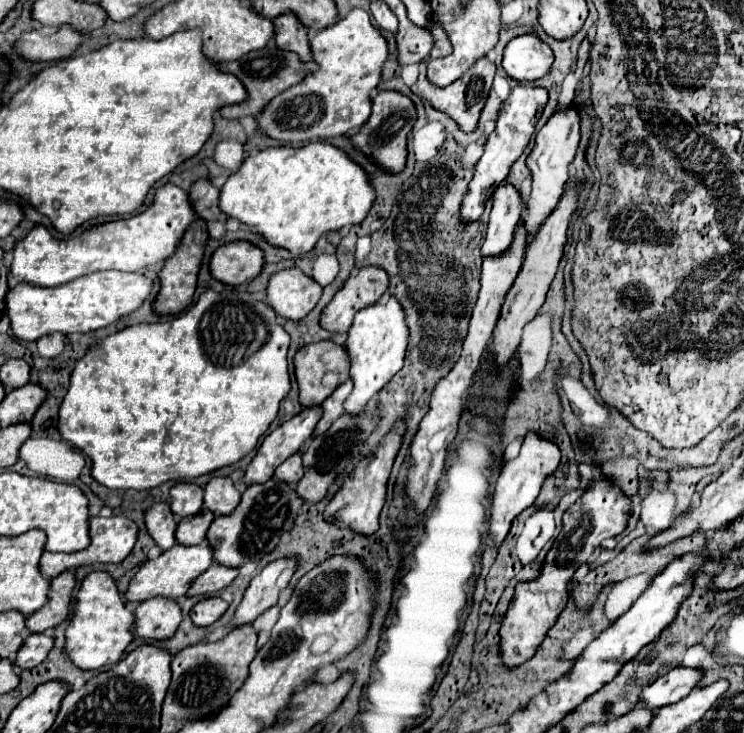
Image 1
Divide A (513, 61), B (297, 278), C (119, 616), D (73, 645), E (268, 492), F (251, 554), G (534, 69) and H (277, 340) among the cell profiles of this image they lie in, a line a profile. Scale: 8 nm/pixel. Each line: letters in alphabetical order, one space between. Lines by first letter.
A G
B
C D
E F
H

